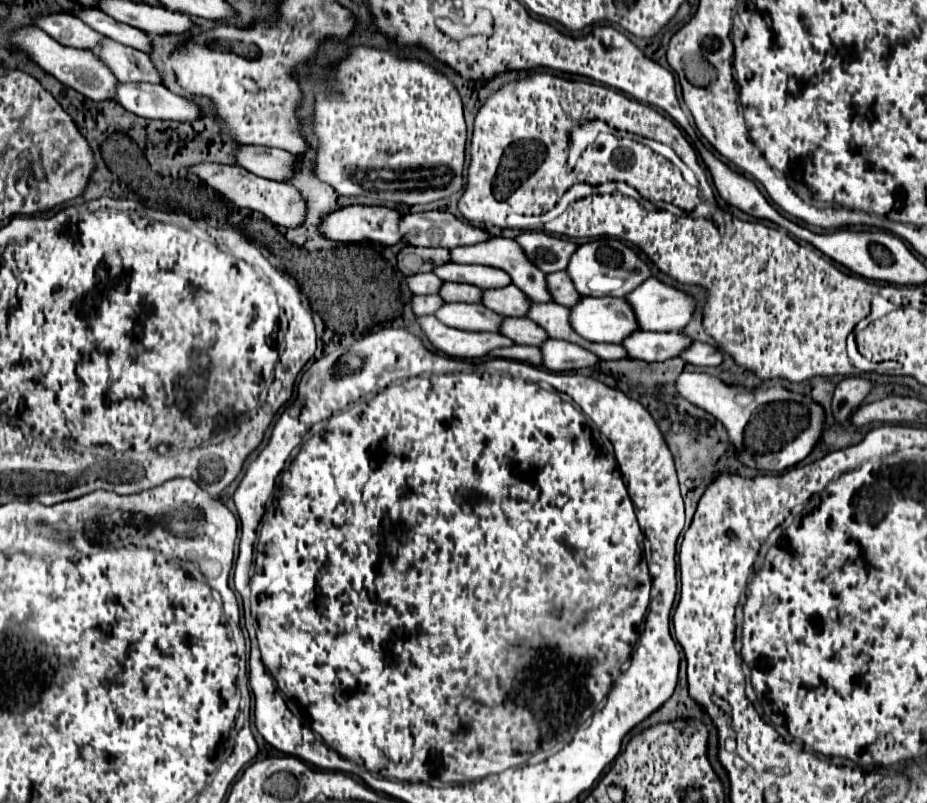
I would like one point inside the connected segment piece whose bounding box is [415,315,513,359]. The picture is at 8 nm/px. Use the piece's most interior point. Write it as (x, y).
(464, 344)

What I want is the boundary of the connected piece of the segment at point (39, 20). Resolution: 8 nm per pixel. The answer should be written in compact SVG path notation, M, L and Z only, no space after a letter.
M35 15L33 23L43 29L47 35L51 35L55 41L59 41L61 45L67 47L77 47L77 49L93 49L93 45L97 45L97 41L101 41L103 35L97 35L95 31L91 31L85 23L77 21L71 15Z

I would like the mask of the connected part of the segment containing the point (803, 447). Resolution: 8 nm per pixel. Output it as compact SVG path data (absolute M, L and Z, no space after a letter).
M681 373L673 387L675 397L687 399L691 405L711 413L723 423L737 459L749 469L781 473L795 467L811 453L821 435L823 409L797 391L771 387L751 393L743 387L729 387L707 373Z

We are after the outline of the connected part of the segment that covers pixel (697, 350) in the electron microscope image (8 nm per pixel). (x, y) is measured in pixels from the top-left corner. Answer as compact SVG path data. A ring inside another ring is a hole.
M693 343L685 351L681 351L679 357L691 365L707 365L707 367L715 367L723 361L723 353L707 343Z

